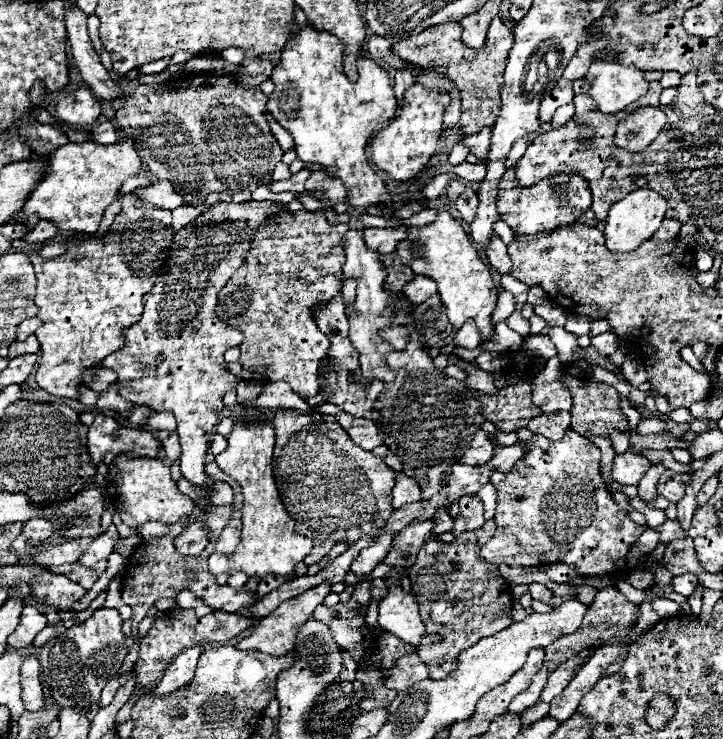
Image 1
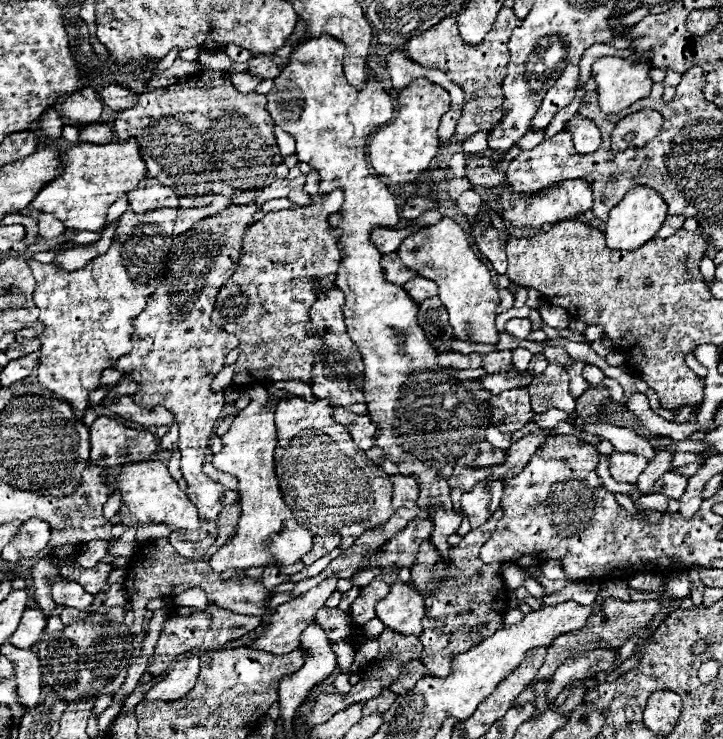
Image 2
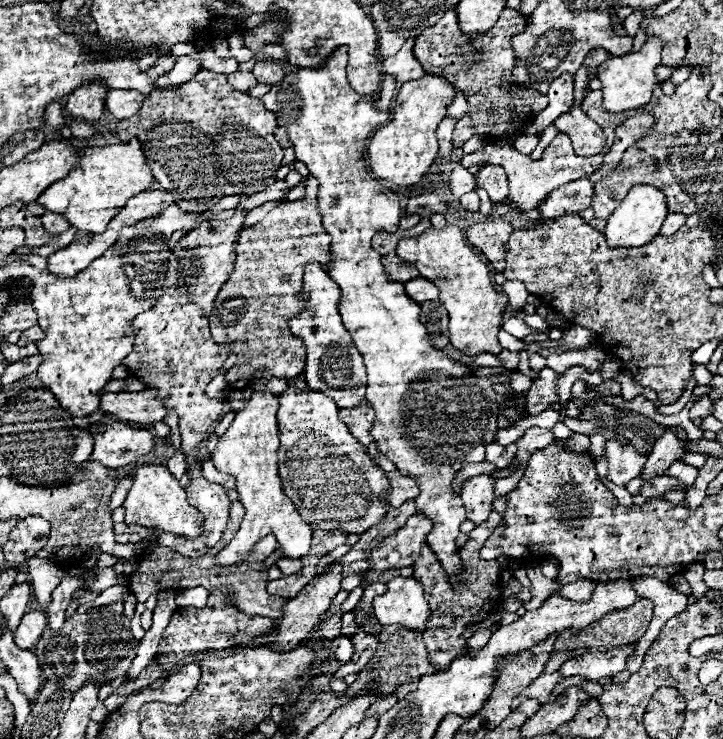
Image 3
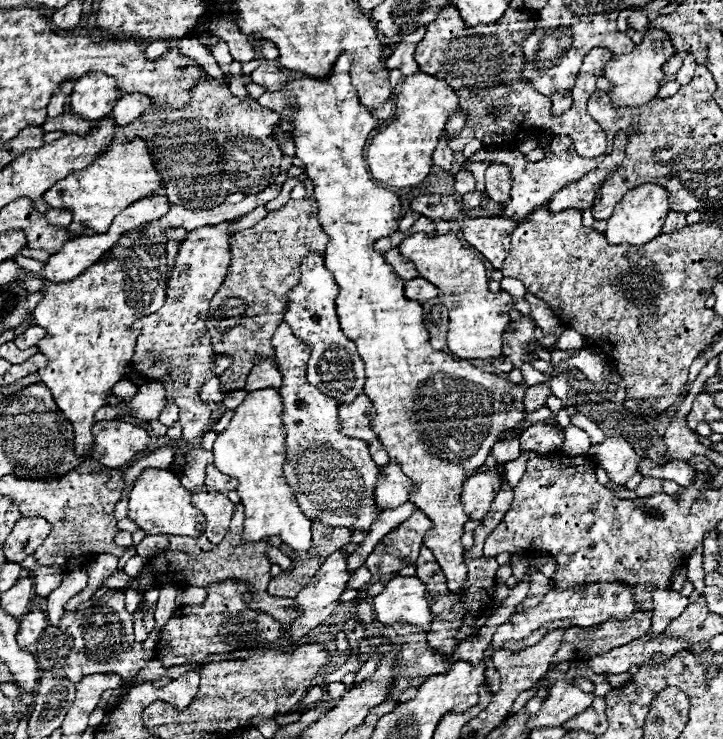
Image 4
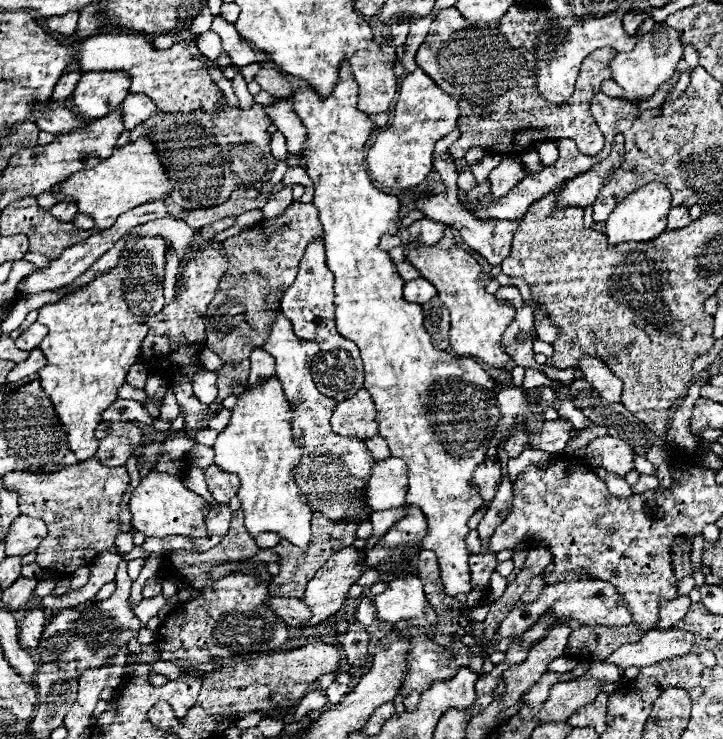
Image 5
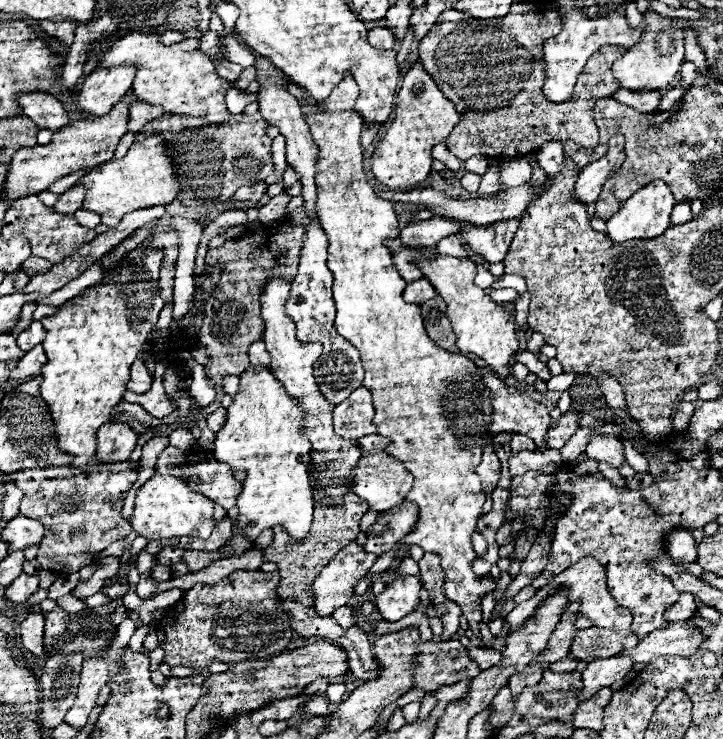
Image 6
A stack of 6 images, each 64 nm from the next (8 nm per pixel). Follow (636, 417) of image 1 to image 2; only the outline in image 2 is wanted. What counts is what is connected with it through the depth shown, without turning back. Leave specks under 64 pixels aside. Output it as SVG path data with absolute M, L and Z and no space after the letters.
M607 377L600 386L607 388L611 397L615 399L615 402L618 402L622 406L626 406L623 402L623 388L615 379Z

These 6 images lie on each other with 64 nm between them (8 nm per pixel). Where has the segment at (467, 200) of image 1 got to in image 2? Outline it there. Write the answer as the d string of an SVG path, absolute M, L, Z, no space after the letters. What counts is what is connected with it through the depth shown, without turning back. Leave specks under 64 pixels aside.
M466 190L460 198L458 198L458 208L466 214L466 216L476 216L482 204L482 196L476 190Z

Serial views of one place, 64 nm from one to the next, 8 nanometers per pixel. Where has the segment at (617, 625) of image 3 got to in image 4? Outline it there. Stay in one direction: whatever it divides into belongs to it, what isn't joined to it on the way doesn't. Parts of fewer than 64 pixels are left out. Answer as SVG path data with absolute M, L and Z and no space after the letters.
M637 610L630 620L604 622L592 628L568 628L564 630L564 642L554 654L552 662L558 660L586 660L590 656L606 654L618 646L638 640L650 632L648 611Z

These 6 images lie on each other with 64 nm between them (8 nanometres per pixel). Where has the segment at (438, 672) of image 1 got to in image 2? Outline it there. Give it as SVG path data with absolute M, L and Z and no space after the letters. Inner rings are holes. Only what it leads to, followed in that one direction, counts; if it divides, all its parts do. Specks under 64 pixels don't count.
M498 508L484 526L474 528L466 536L462 536L462 542L450 550L450 568L442 562L436 548L428 540L420 544L418 558L412 566L412 582L422 592L426 602L426 616L422 620L424 632L420 634L420 642L424 644L422 662L428 668L430 676L444 678L446 674L450 674L448 668L456 654L470 650L472 646L476 646L476 642L502 628L502 612L508 602L508 590L504 590L506 586L500 576L500 564L488 566L478 558L482 544L492 536L500 518L502 510ZM480 624L484 624L484 628L472 632L472 628Z

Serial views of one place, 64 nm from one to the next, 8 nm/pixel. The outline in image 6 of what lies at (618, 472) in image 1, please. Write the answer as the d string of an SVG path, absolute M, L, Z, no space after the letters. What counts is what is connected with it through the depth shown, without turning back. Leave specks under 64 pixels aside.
M606 434L590 436L590 442L586 446L586 454L598 462L610 462L616 468L626 462L622 442L616 436L606 436Z

